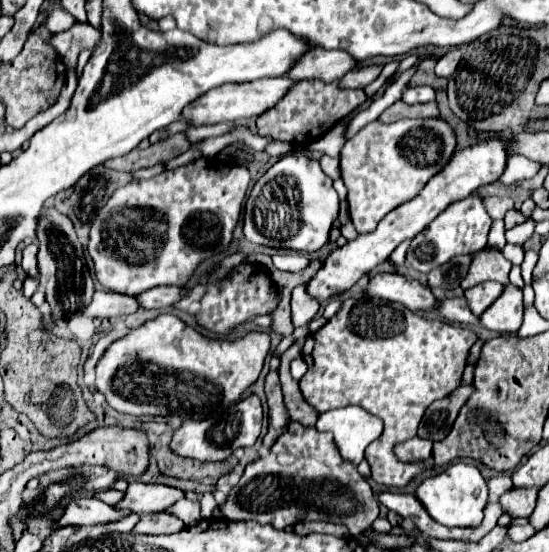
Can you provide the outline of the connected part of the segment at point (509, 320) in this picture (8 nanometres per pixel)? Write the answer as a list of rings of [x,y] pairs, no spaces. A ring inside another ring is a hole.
[[[507,285],[503,289],[503,295],[499,295],[485,309],[485,313],[481,315],[481,325],[485,329],[489,329],[489,331],[495,331],[495,333],[515,333],[521,327],[521,319],[523,319],[523,295],[521,295],[521,289],[517,289],[513,285]]]

